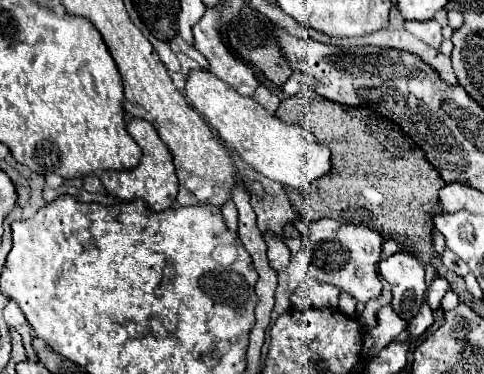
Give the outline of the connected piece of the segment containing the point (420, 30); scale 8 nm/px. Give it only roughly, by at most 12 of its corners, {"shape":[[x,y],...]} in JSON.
{"shape":[[405,21],[405,29],[431,47],[441,45],[441,25]]}

